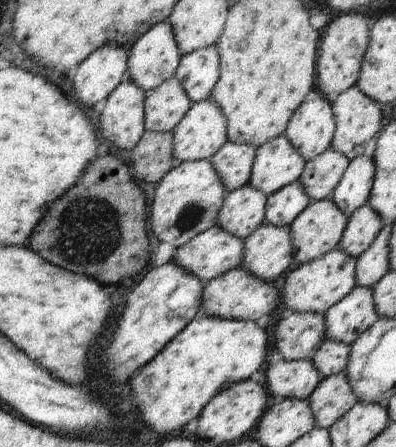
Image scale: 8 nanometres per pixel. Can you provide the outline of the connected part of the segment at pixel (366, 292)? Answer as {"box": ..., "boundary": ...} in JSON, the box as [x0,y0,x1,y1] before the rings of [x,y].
{"box":[324,287,378,345],"boundary":[[[354,287],[348,296],[333,304],[324,313],[325,335],[330,340],[351,345],[378,319],[373,289]]]}

